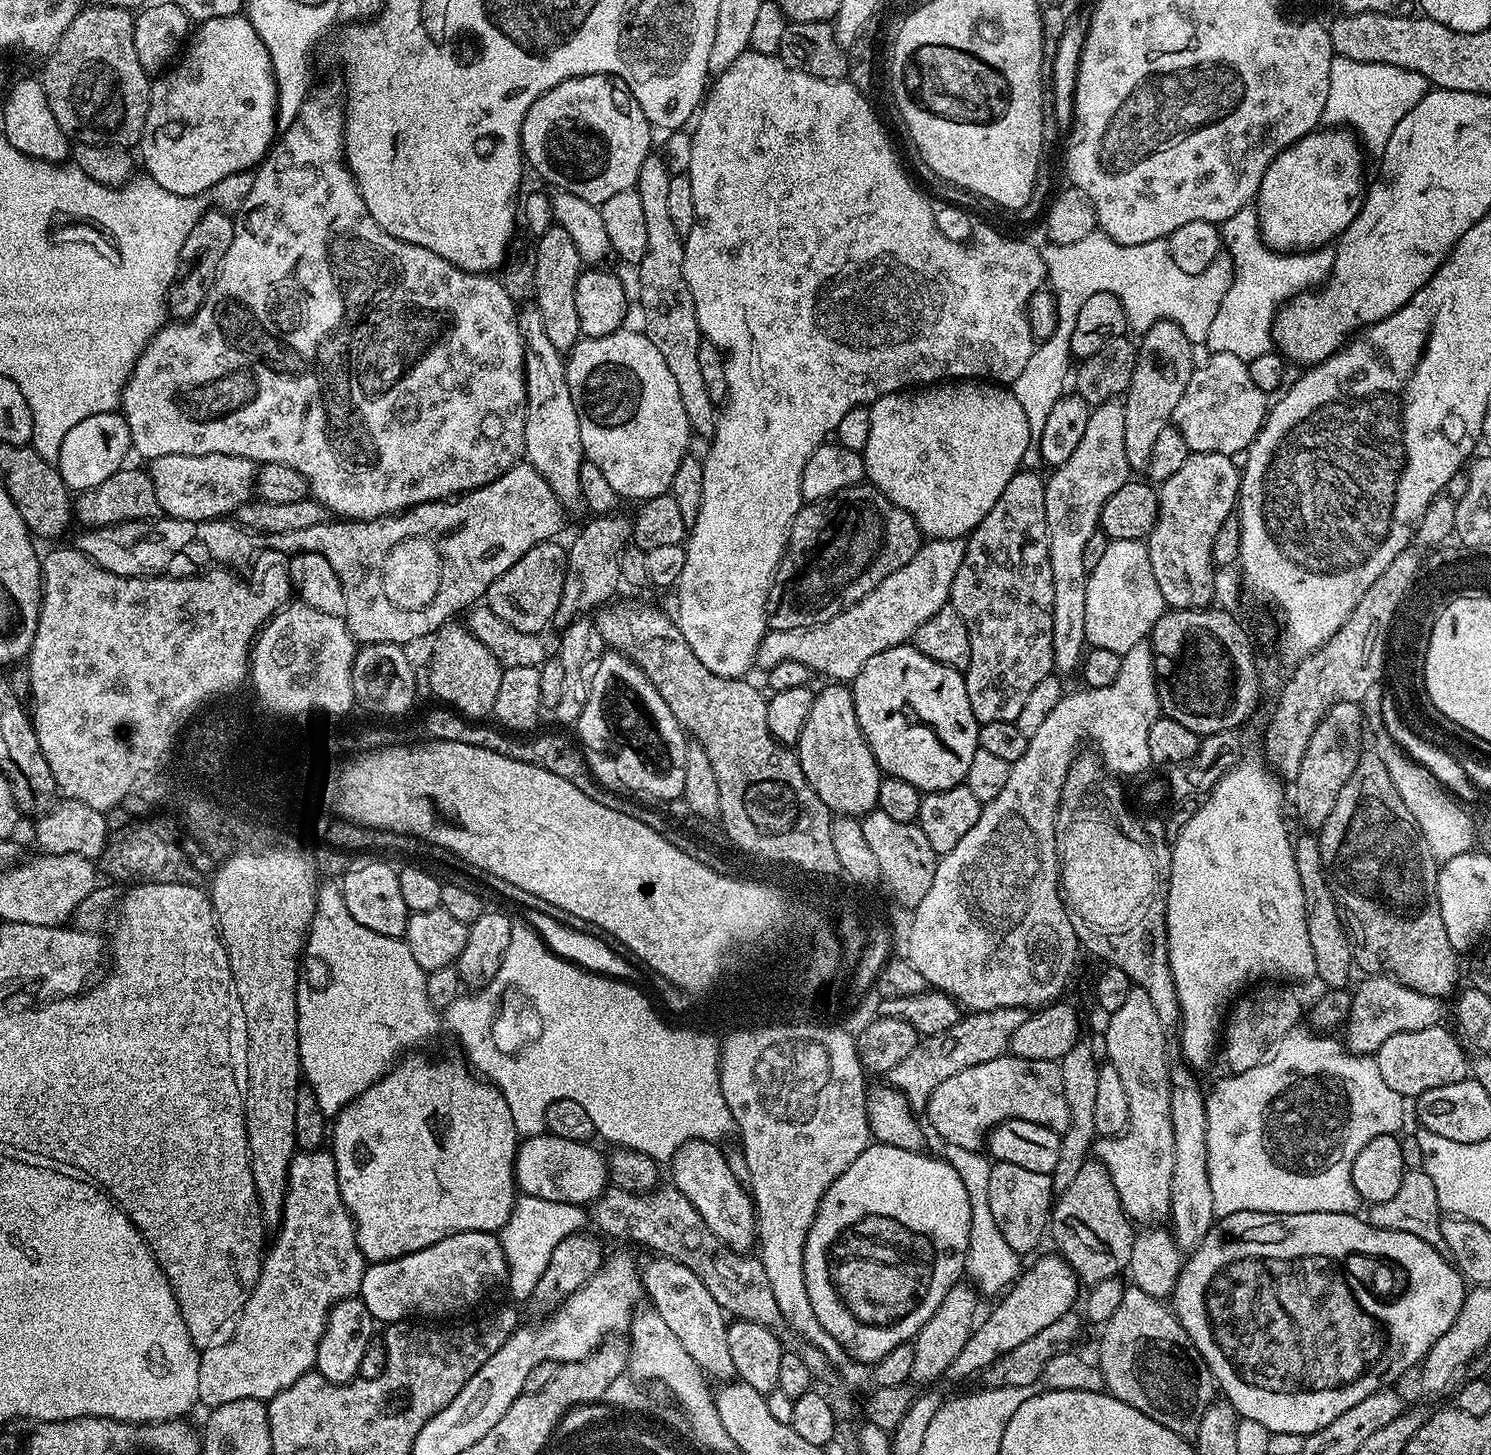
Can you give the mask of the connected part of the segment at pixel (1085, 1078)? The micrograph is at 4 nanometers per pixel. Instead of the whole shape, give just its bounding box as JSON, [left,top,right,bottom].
[1051,1042,1101,1194]

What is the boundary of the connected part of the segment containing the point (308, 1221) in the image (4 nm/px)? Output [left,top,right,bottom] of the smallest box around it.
[196,1151,366,1409]

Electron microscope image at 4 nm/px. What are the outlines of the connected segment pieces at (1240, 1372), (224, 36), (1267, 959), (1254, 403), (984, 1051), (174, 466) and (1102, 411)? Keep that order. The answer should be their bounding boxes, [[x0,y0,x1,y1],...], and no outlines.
[[1170,1212,1466,1437],[143,15,278,196],[1166,759,1316,1070],[1172,353,1270,457],[891,1008,1029,1109],[146,454,258,520],[1044,399,1130,673]]

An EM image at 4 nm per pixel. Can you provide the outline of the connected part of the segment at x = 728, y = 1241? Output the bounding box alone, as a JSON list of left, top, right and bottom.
[671,1140,758,1254]

